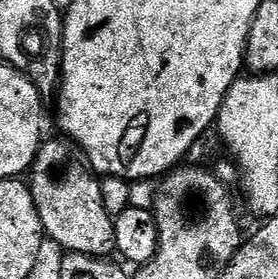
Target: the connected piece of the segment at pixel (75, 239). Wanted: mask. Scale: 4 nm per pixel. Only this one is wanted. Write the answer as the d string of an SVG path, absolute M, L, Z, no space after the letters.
M45 140L30 170L30 188L34 207L44 222L44 232L61 245L61 250L91 257L111 258L116 253L114 217L104 206L101 178L82 160L82 154L71 141Z

